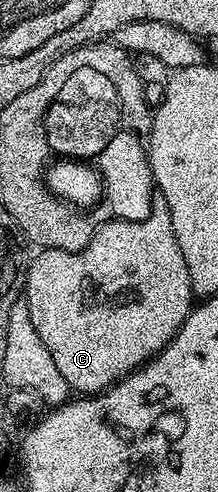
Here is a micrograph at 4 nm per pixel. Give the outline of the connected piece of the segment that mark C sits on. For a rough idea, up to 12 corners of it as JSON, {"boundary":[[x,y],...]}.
{"boundary":[[163,194],[22,298],[76,394],[157,356],[194,307]]}

